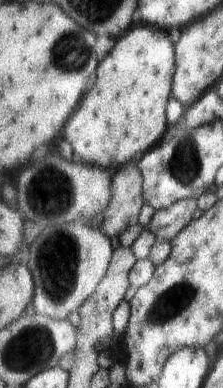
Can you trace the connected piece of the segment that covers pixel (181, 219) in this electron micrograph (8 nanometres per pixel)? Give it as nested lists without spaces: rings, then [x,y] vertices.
[[[198,199],[182,200],[167,210],[157,210],[146,226],[161,241],[173,242],[194,221]]]

